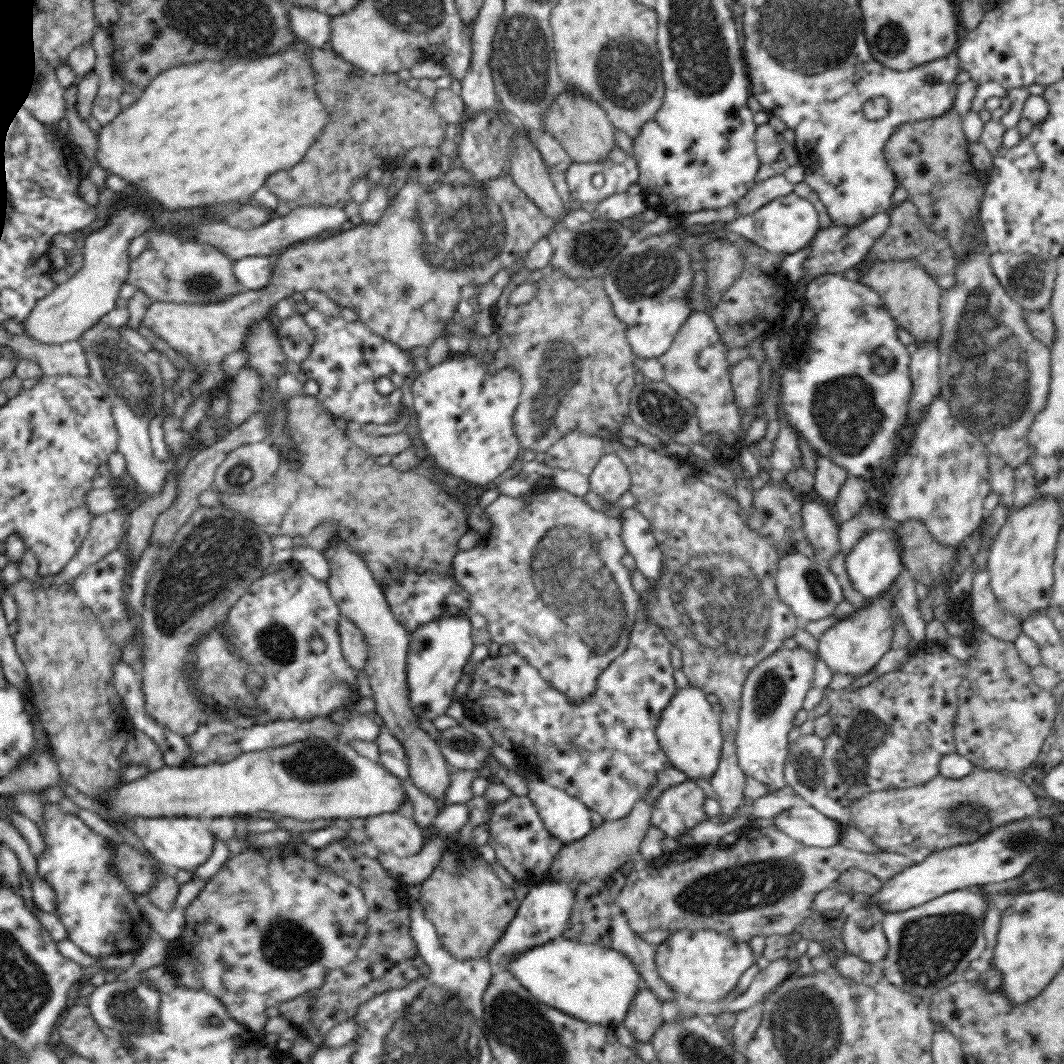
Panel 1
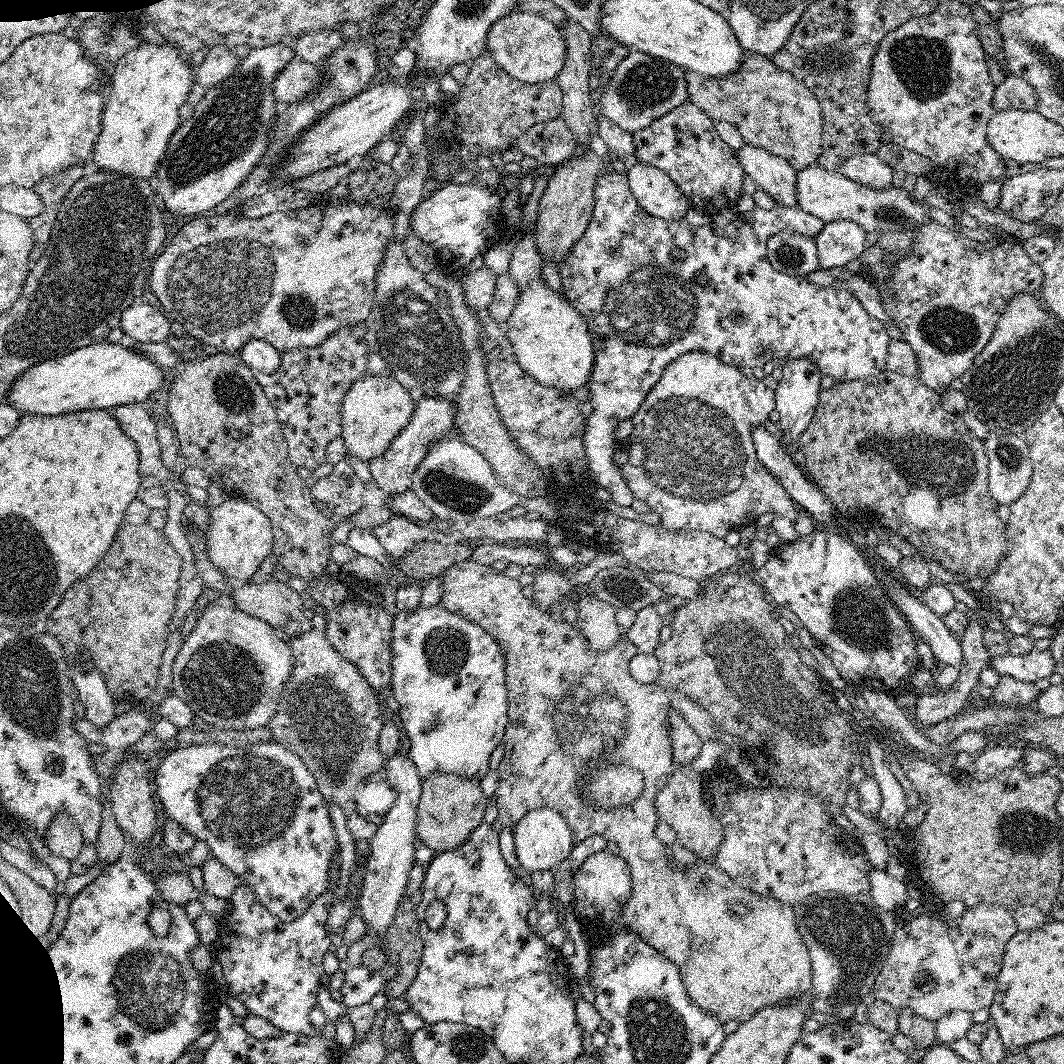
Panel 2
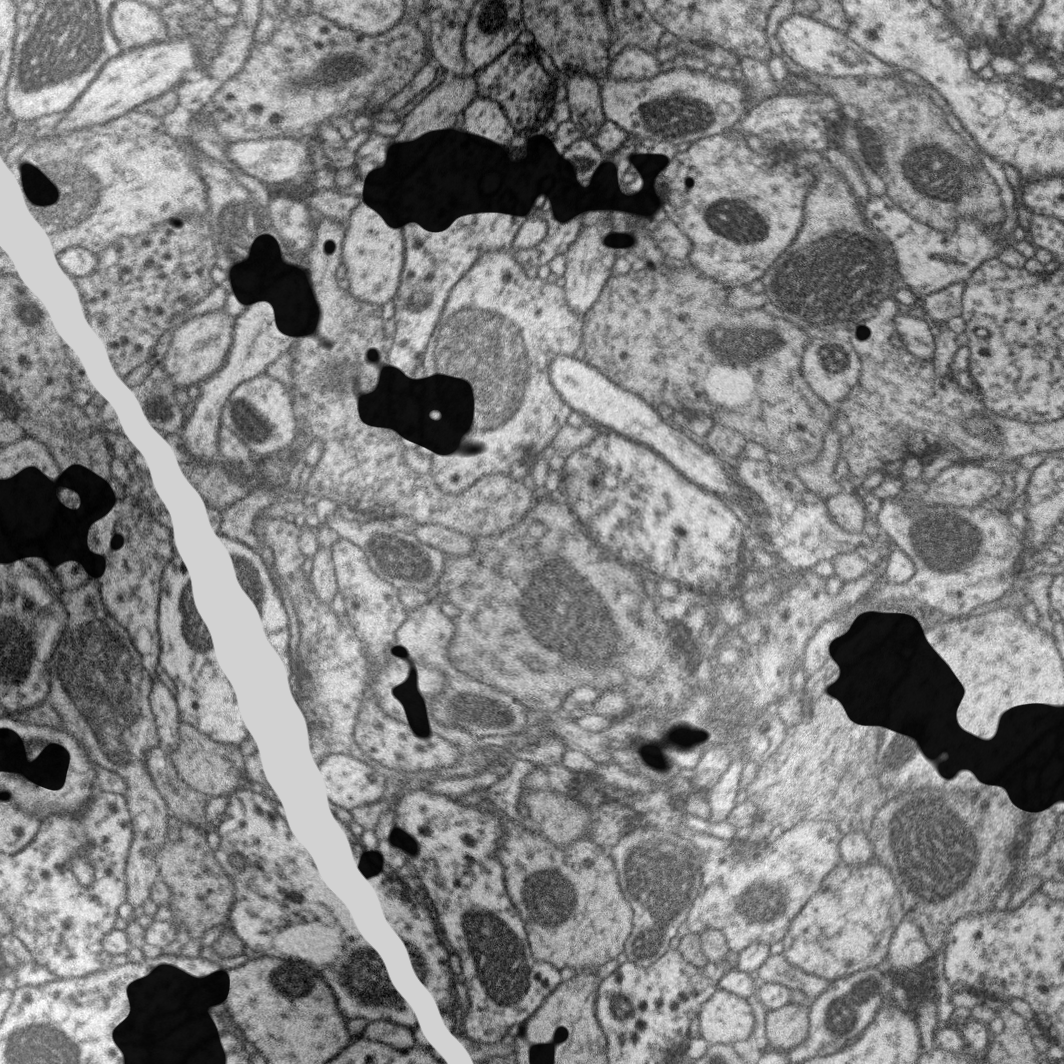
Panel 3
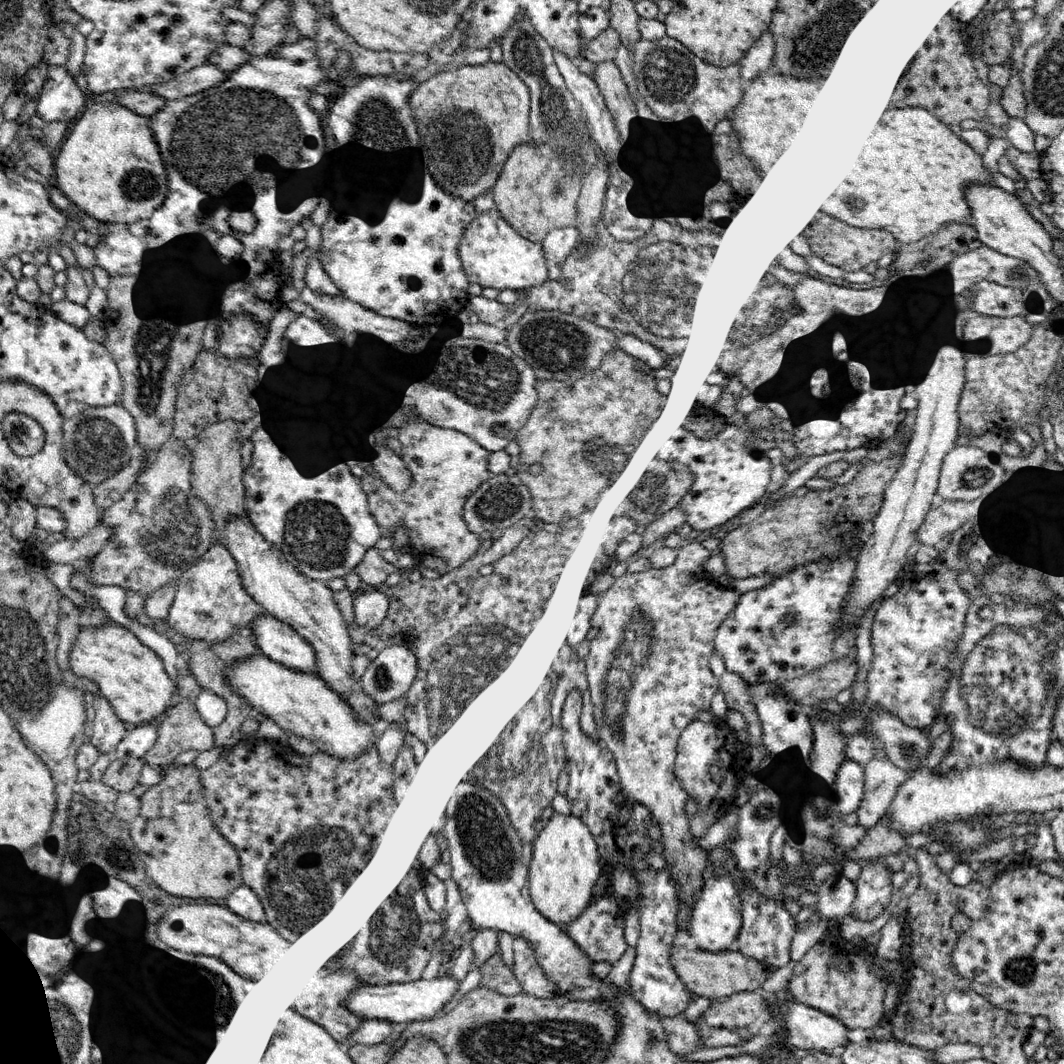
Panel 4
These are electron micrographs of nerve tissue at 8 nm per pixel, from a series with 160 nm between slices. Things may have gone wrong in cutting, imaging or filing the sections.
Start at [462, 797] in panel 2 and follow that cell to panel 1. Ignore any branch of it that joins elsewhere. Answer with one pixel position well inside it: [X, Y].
[911, 295]

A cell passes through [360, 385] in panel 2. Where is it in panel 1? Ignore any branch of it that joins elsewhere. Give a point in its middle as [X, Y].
[850, 647]

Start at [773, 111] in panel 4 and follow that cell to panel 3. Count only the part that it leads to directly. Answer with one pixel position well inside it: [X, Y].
[975, 698]

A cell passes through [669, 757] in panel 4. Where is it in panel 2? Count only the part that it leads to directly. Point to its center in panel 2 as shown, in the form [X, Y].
[696, 460]

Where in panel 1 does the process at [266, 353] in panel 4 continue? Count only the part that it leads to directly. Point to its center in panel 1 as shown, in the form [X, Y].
[838, 248]

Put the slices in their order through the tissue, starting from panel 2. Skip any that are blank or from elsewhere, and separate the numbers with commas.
2, 3, 1, 4

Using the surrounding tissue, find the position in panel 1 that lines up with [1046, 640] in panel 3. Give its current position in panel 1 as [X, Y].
[103, 181]

